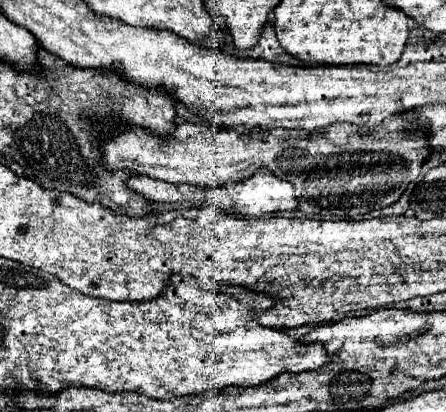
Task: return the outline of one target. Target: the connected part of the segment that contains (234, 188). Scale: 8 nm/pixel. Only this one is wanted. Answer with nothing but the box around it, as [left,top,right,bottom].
[226,169,298,217]

